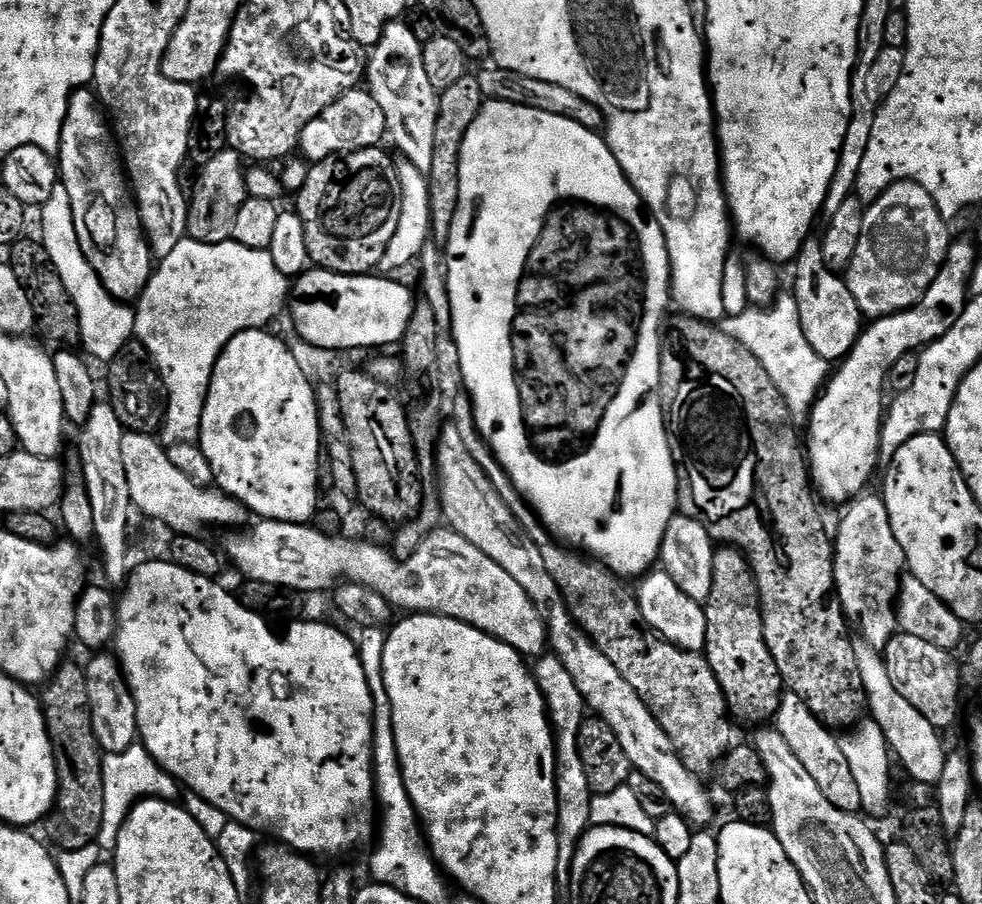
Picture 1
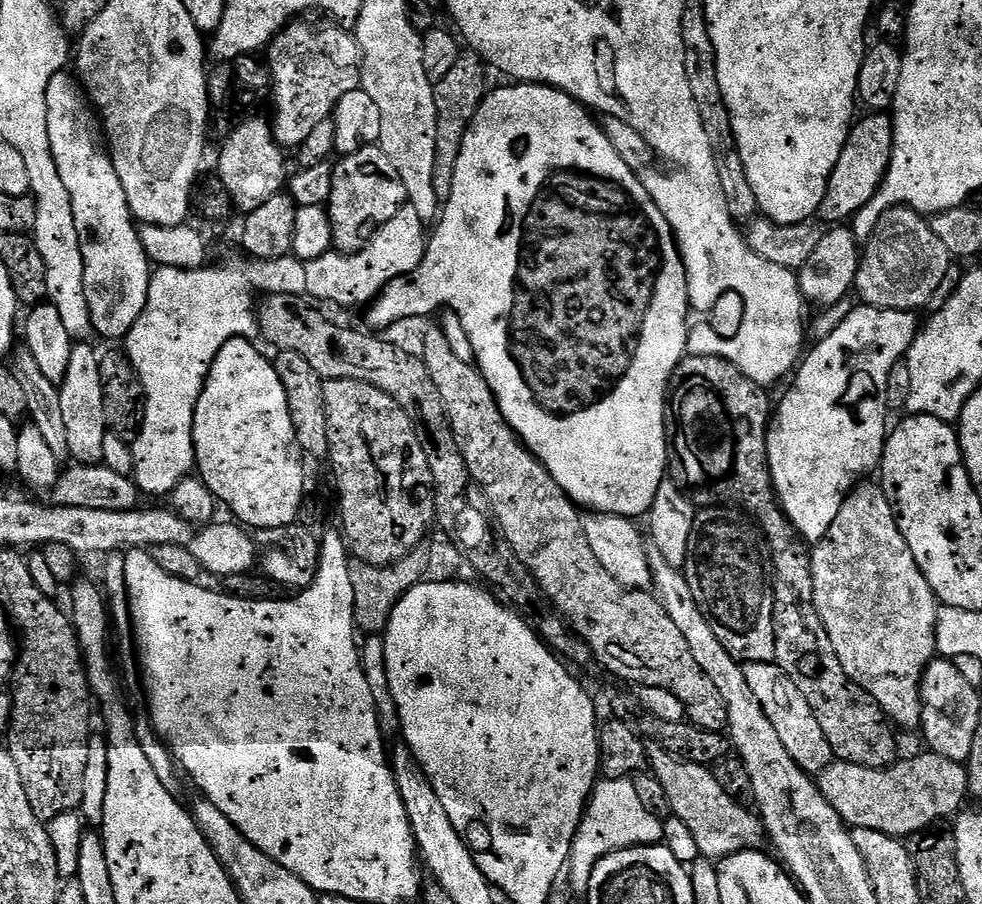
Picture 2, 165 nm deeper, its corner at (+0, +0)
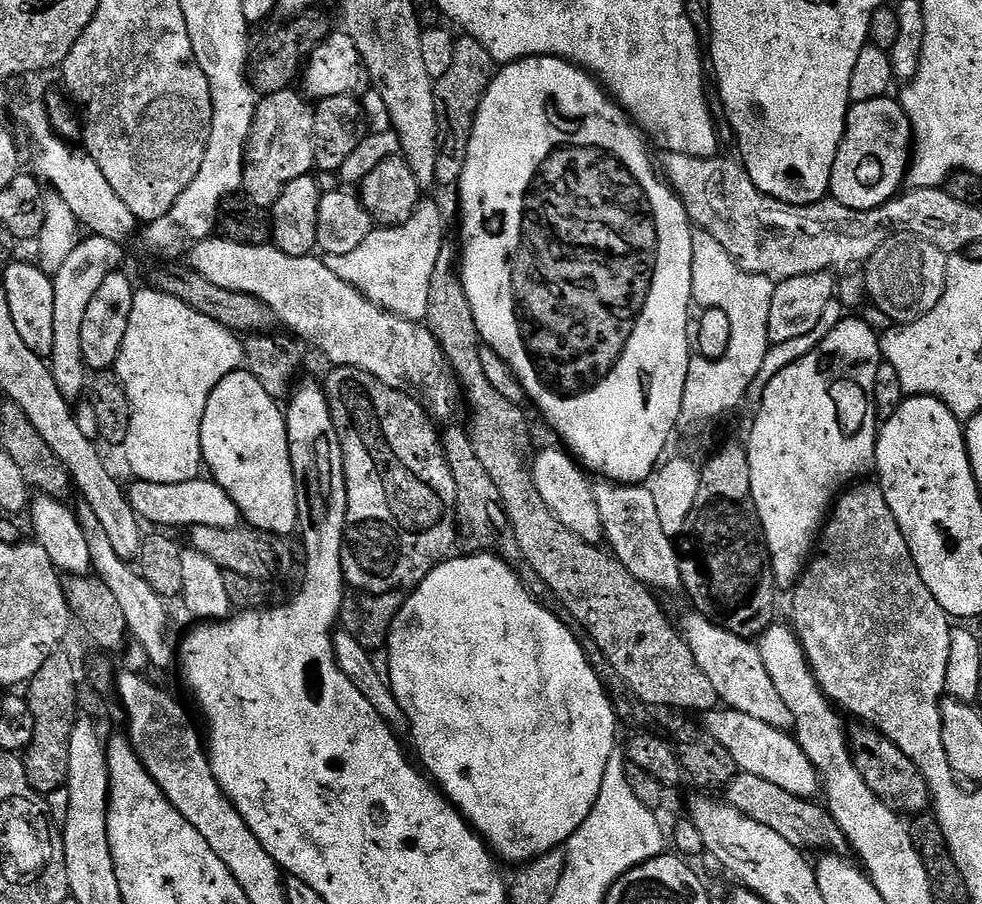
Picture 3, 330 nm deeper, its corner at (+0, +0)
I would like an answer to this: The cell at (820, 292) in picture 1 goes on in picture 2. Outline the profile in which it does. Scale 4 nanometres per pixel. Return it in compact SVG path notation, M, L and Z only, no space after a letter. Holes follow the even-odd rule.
M868 114L855 121L852 131L848 133L848 145L844 148L838 160L838 166L832 171L832 177L828 183L826 194L820 203L819 219L832 220L828 222L848 222L855 212L867 209L872 203L874 194L880 183L888 173L888 167L892 161L892 121L884 114Z

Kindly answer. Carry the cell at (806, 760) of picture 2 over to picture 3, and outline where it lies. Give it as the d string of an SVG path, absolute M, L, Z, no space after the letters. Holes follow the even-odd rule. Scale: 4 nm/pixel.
M692 610L689 613L682 622L680 621L681 636L690 646L699 668L713 683L721 703L725 707L749 715L750 718L774 725L775 728L789 727L793 723L792 715L779 697L778 690L775 689L774 682L763 665L759 647L747 637L738 636L724 627L718 627L700 612Z

